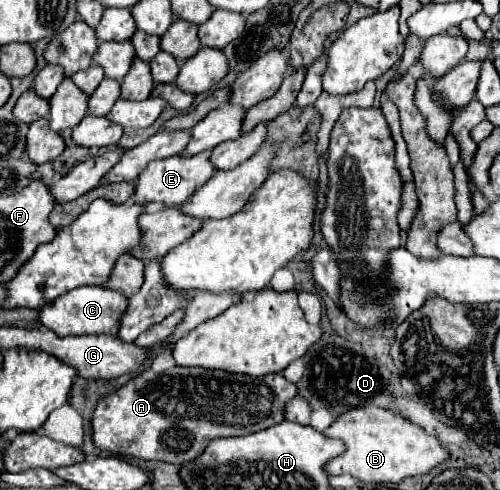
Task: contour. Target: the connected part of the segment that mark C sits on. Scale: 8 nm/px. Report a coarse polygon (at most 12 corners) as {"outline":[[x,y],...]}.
{"outline":[[83,285],[43,305],[59,337],[119,333],[129,299]]}

